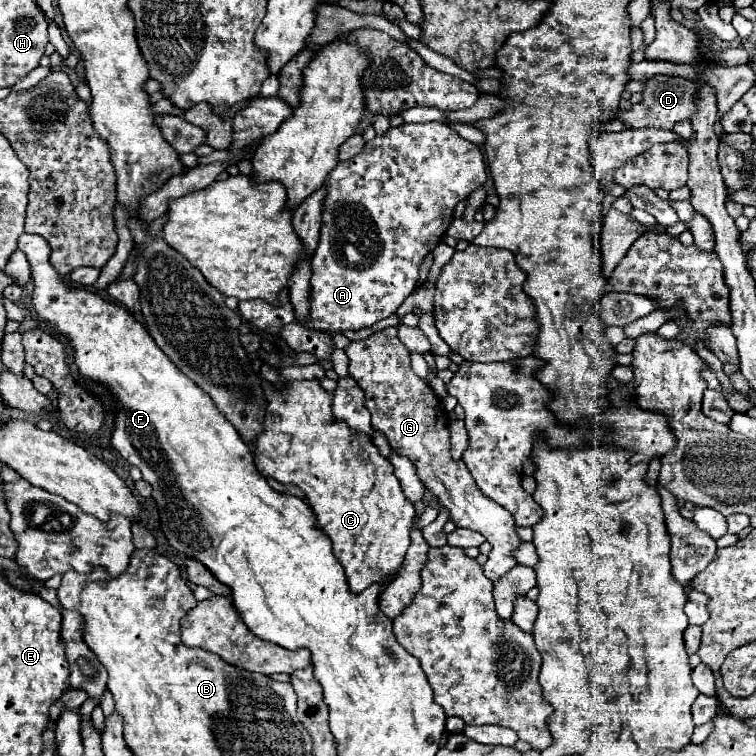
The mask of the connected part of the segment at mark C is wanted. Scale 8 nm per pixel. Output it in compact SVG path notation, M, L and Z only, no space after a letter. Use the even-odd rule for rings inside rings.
M317 379L286 381L282 388L269 382L262 383L267 407L263 419L263 433L257 437L253 449L255 465L263 477L273 477L283 485L297 485L311 509L317 513L319 527L331 537L333 553L345 569L349 589L361 593L373 583L385 583L391 573L399 569L405 551L411 545L411 527L415 507L405 499L393 465L379 455L373 441L365 435L355 435L343 421L333 417L331 393L327 393Z

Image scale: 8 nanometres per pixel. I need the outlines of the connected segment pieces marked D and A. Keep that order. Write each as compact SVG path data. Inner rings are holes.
M657 75L647 81L647 87L643 91L643 103L633 105L631 111L619 111L617 117L625 121L627 127L661 127L661 129L673 129L677 121L689 119L695 109L695 91L697 83L683 79L683 77L667 77Z
M431 121L431 123L403 123L401 127L391 127L389 133L385 135L377 135L375 139L367 141L363 151L359 155L355 155L349 161L341 161L327 177L325 183L325 199L323 199L323 225L321 225L321 239L319 239L319 247L311 259L311 267L313 267L313 277L311 277L311 311L309 311L309 321L305 321L303 325L309 329L319 329L319 331L329 331L329 333L337 333L337 331L359 331L365 327L371 327L375 321L381 321L389 315L393 315L397 311L397 307L413 293L415 283L419 279L419 265L423 261L423 257L433 251L437 247L437 243L441 241L441 237L445 235L447 227L453 221L453 209L459 201L463 201L467 195L471 195L477 187L481 187L487 179L487 171L485 171L485 163L483 163L483 155L479 151L479 147L471 141L461 139L447 123L439 123L439 121Z

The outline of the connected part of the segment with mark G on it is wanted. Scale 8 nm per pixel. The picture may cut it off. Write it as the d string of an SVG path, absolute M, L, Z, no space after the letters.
M387 327L365 341L351 341L349 347L345 347L345 353L349 357L349 377L353 377L365 393L365 407L371 413L373 429L379 429L385 435L393 451L413 461L419 481L431 491L437 503L447 509L449 521L457 527L469 527L485 535L493 551L489 553L489 565L483 565L483 571L492 581L501 578L517 565L511 557L513 549L521 543L515 535L515 521L507 509L479 491L465 463L451 457L447 427L449 413L445 411L443 401L435 397L429 383L413 373L409 351L399 341L397 329Z

